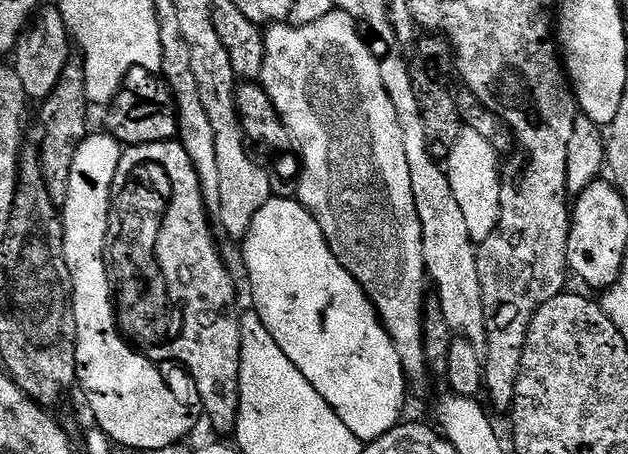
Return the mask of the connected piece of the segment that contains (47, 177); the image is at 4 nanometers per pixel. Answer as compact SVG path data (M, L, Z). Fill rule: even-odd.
M69 58L58 85L54 85L54 93L50 93L50 97L43 100L41 107L44 107L40 111L40 127L44 130L44 140L38 143L40 169L50 197L60 205L68 192L70 165L74 165L74 153L78 153L78 145L82 145L82 141L90 133L90 104L86 97L84 64L79 58Z

